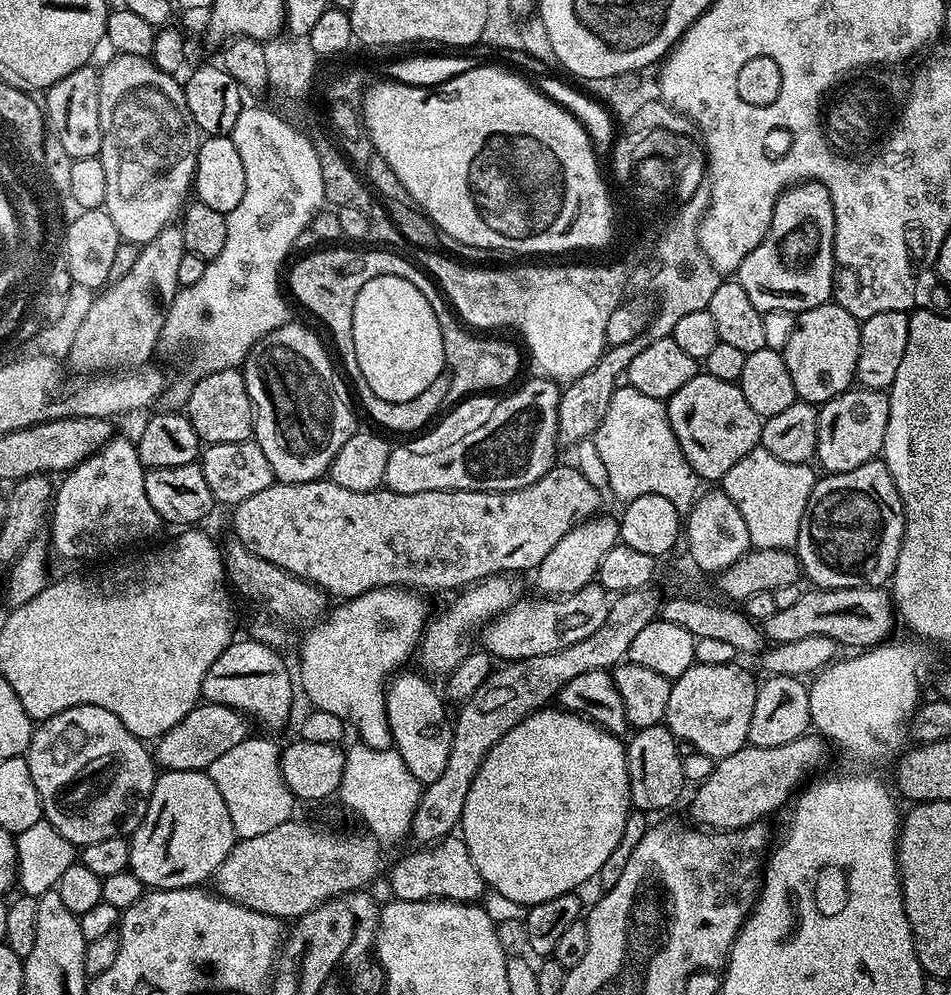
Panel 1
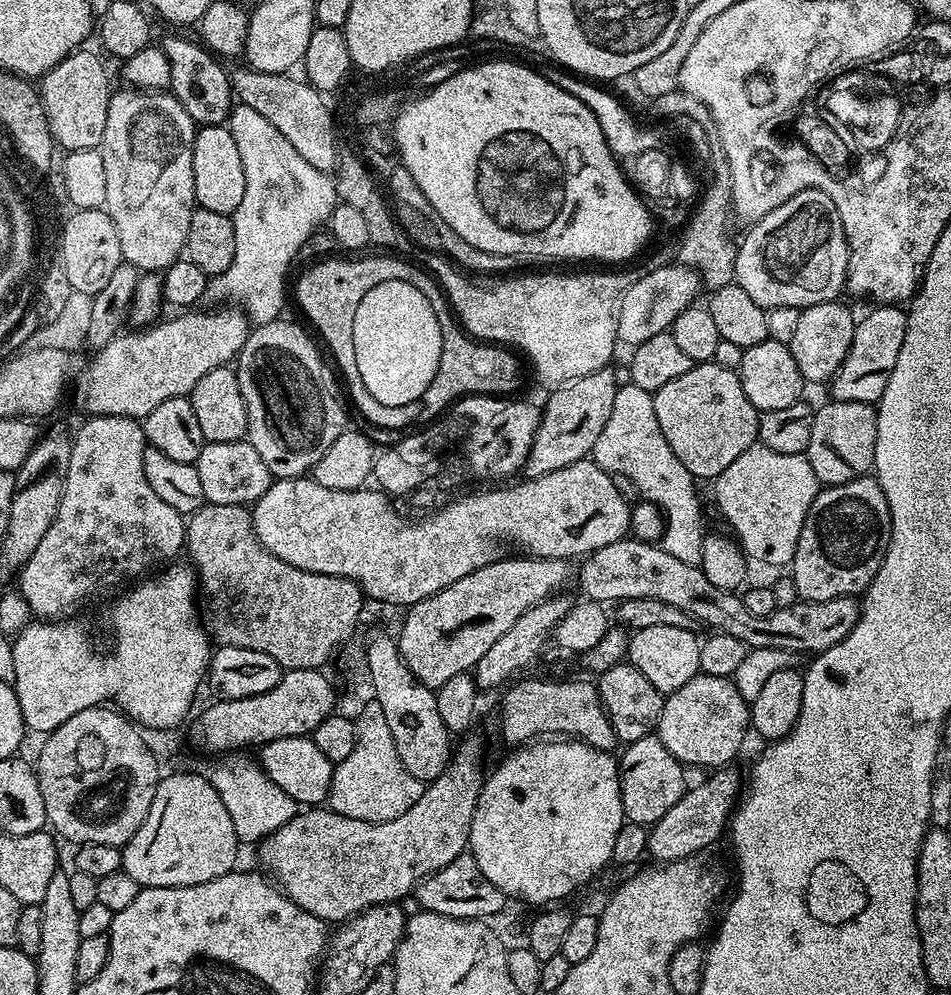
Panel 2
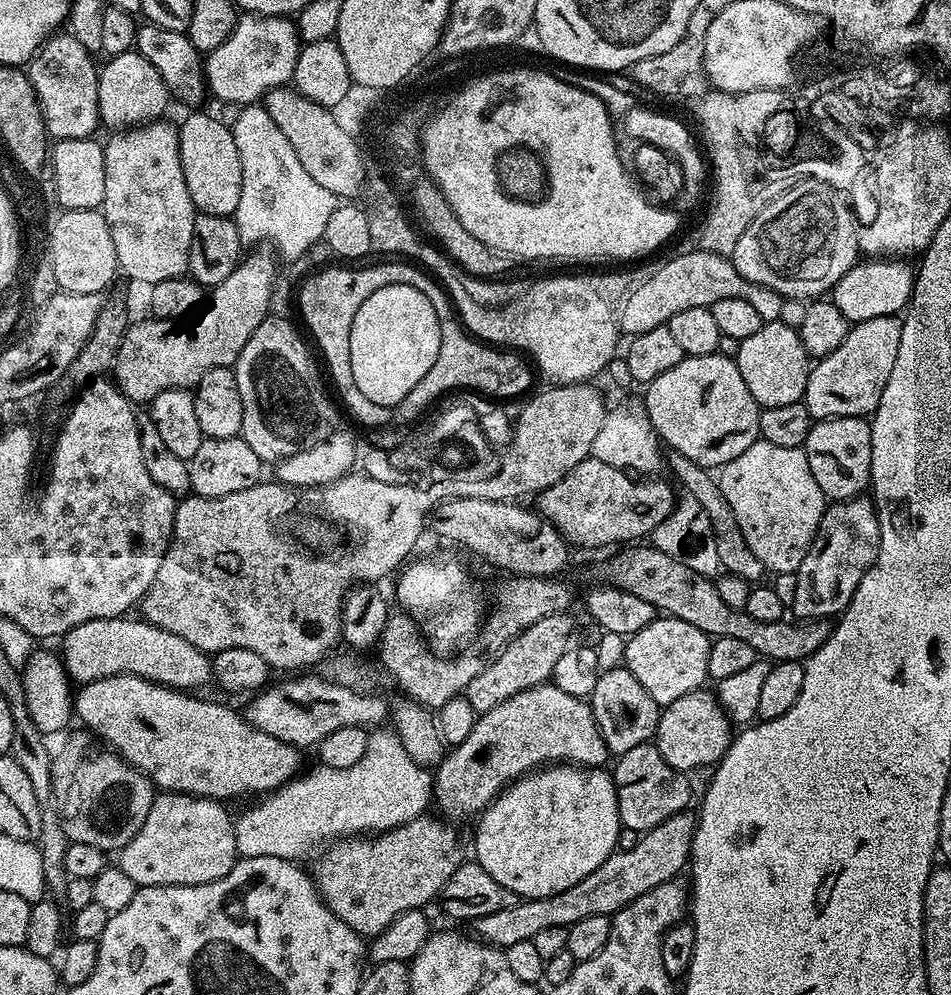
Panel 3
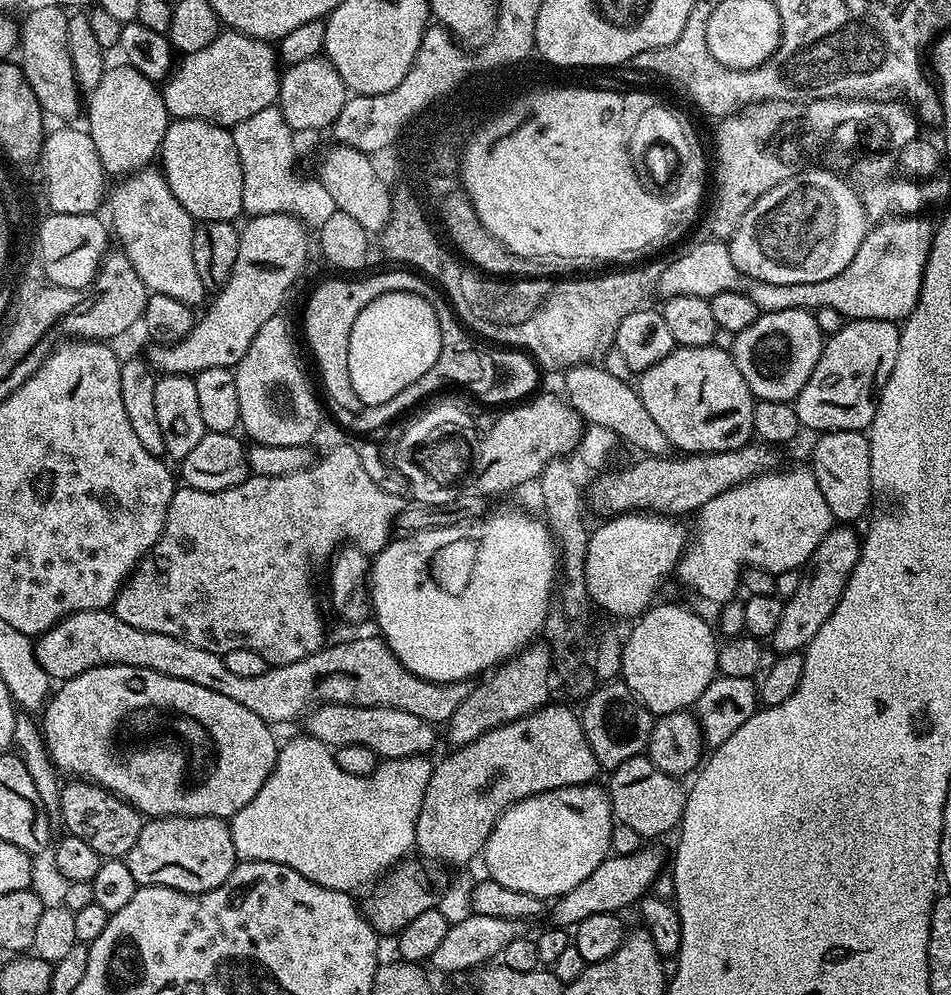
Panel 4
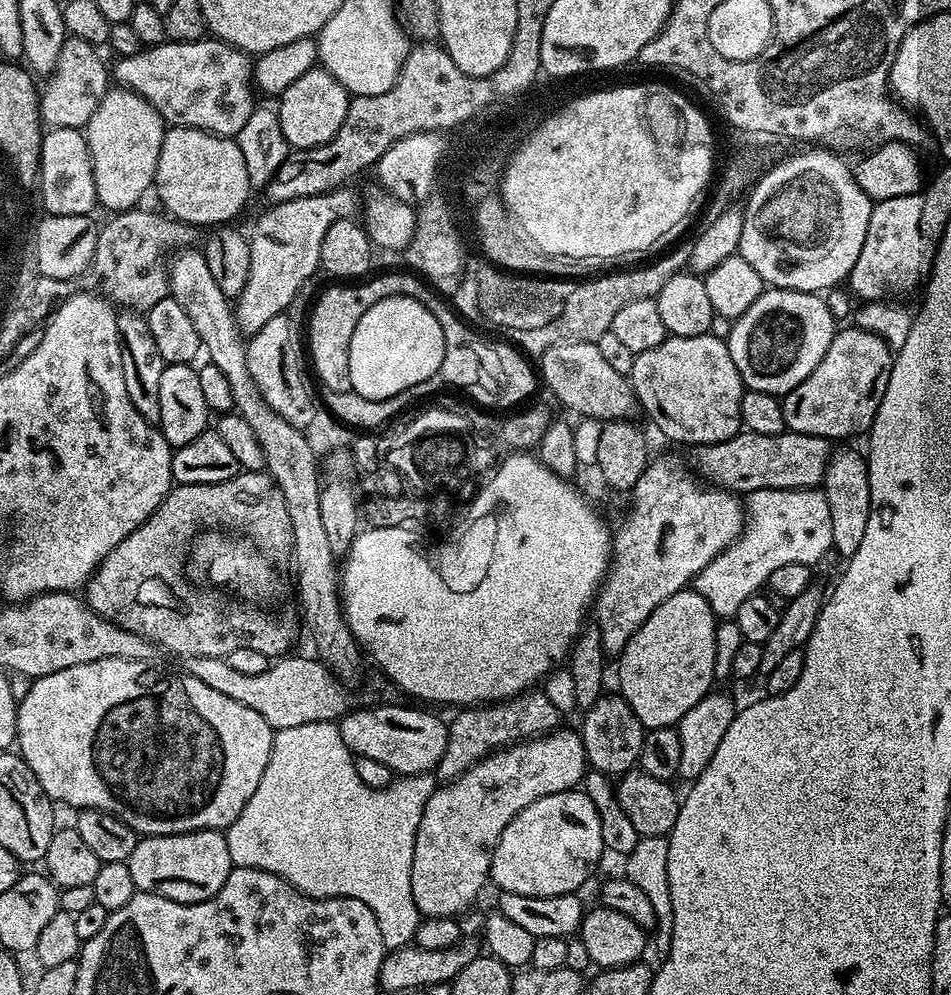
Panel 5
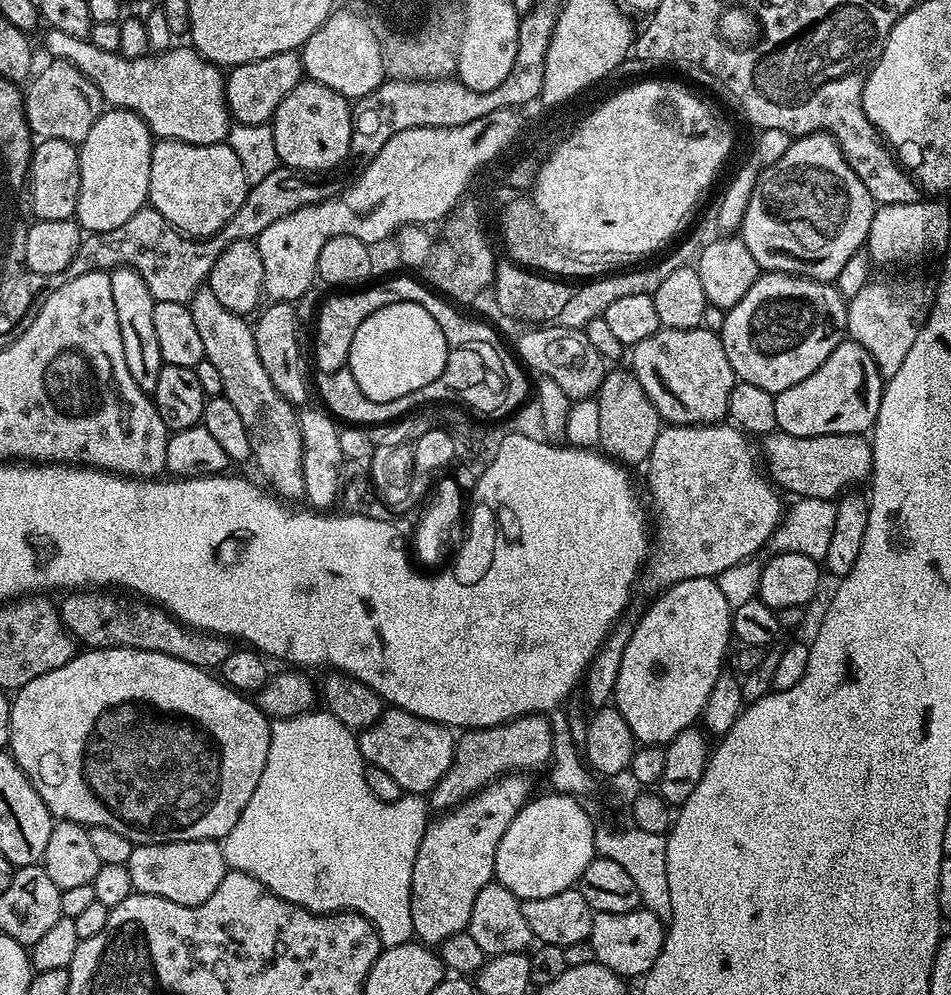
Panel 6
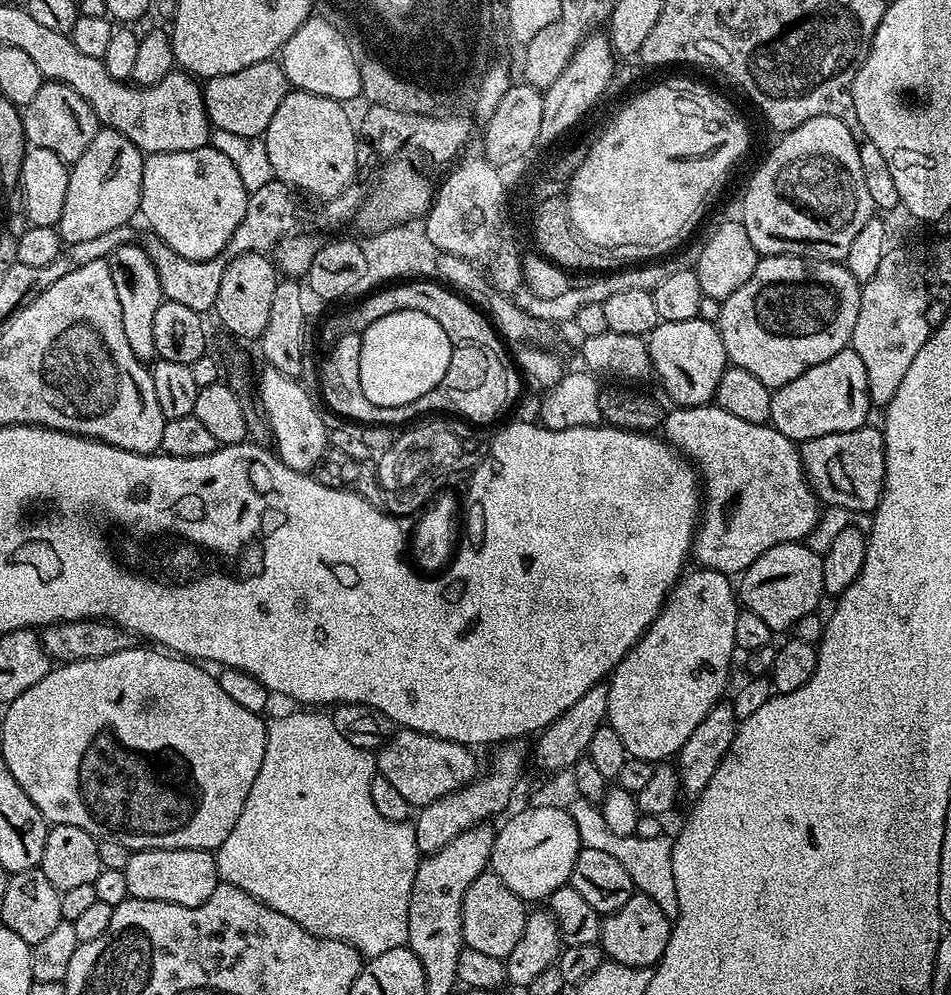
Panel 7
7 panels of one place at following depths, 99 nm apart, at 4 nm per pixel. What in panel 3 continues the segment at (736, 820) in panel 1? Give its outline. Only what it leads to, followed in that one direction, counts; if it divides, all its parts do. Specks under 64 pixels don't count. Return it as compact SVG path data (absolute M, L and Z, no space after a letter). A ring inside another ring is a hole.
M685 810L674 814L666 818L666 822L643 833L634 846L612 852L610 858L606 858L606 862L594 870L594 874L586 874L586 878L582 878L582 882L574 882L570 890L562 890L546 898L521 899L506 910L478 917L474 921L475 935L493 948L503 950L514 946L514 942L531 941L534 934L550 926L567 929L574 922L582 922L582 918L615 916L618 910L633 904L642 894L654 890L654 886L675 881L679 877L676 875L689 867L697 822L697 817L690 813Z

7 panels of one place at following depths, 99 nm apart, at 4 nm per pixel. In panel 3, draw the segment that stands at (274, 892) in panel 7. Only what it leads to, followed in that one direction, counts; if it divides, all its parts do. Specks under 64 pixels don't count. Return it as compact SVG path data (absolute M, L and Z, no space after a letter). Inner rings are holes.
M384 726L369 731L366 754L362 754L355 766L350 766L350 770L331 770L327 773L328 784L312 784L311 778L304 775L297 775L296 779L288 781L284 787L265 795L261 799L264 801L257 808L250 809L235 821L236 851L241 857L269 856L300 862L311 848L319 849L325 842L337 838L391 832L393 828L425 815L434 800L433 773L425 765L414 762L414 758L406 754L406 746L402 746L395 731Z

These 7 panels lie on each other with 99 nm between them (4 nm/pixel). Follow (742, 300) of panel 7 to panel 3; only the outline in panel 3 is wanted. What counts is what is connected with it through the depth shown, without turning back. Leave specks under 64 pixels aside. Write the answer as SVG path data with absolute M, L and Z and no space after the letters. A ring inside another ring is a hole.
M765 322L758 334L750 334L750 338L740 341L740 349L734 357L746 386L750 386L750 394L754 394L761 408L790 406L804 399L810 357L799 331L784 323Z

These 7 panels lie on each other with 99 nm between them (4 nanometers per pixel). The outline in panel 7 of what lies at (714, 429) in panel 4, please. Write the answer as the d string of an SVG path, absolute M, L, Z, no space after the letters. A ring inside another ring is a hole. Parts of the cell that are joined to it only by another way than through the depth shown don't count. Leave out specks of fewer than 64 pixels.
M699 318L686 322L661 320L646 339L655 379L660 379L673 405L685 408L715 401L718 382L722 382L724 369L730 364L717 325Z

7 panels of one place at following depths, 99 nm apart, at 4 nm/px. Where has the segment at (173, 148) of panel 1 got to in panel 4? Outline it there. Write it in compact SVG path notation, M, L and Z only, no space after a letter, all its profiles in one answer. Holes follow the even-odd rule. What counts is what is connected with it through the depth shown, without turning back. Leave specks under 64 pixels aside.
M149 166L123 177L117 184L120 185L110 192L110 224L115 239L116 236L120 239L119 247L130 258L144 287L149 293L170 294L170 298L178 298L183 304L203 305L206 289L198 276L198 266L194 266L192 253L194 221L174 196L174 190L170 190L163 171Z

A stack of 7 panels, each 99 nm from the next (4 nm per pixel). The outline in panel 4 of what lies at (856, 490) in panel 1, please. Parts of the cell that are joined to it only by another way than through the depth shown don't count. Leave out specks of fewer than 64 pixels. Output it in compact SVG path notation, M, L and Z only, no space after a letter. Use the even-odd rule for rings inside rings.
M833 526L818 542L818 550L814 550L812 559L803 569L798 590L784 600L782 619L778 622L778 630L770 637L773 653L798 652L808 647L809 642L818 634L822 622L830 618L830 614L838 606L842 594L848 585L850 574L860 557L861 537L856 536L852 526Z

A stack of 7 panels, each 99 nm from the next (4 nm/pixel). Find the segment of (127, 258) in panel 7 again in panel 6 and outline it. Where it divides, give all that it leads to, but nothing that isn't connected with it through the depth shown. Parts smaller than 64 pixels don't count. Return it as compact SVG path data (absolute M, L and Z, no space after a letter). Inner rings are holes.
M121 266L111 269L110 291L114 294L114 310L118 313L118 330L122 330L122 351L126 353L126 367L143 392L155 393L158 374L165 365L154 331L156 301L152 299L142 274L138 274L138 270L133 268Z

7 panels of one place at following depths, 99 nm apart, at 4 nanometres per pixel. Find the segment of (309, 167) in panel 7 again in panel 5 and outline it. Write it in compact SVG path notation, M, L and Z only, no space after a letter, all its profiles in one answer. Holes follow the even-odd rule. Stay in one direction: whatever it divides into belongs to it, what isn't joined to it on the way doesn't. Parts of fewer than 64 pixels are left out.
M319 66L302 74L302 78L296 79L291 86L286 86L286 90L278 97L278 115L289 149L317 148L333 140L346 118L349 99L350 94L342 82Z

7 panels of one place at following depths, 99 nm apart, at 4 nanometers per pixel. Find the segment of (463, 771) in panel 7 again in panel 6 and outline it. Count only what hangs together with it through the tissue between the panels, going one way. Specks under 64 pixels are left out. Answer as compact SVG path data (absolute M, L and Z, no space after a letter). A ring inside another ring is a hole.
M393 707L385 711L377 724L363 729L358 736L361 756L371 767L386 770L404 794L431 792L446 770L450 770L452 759L456 757L456 742L453 729Z

